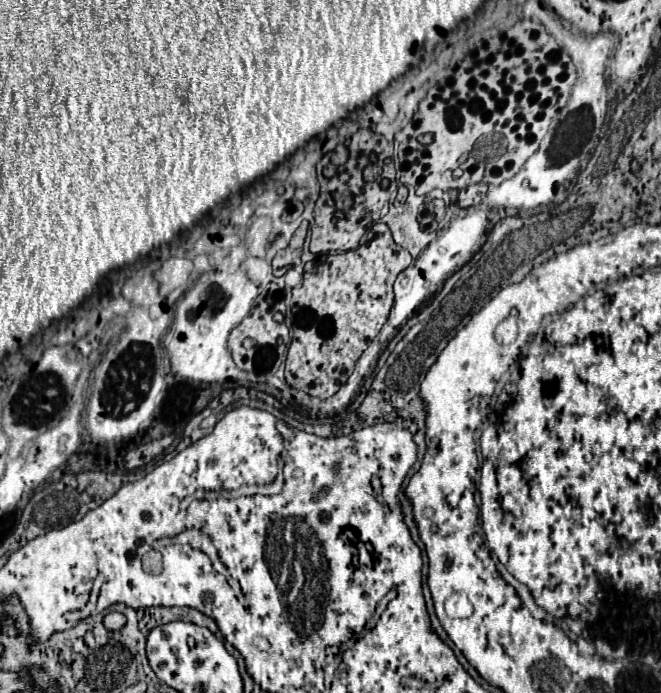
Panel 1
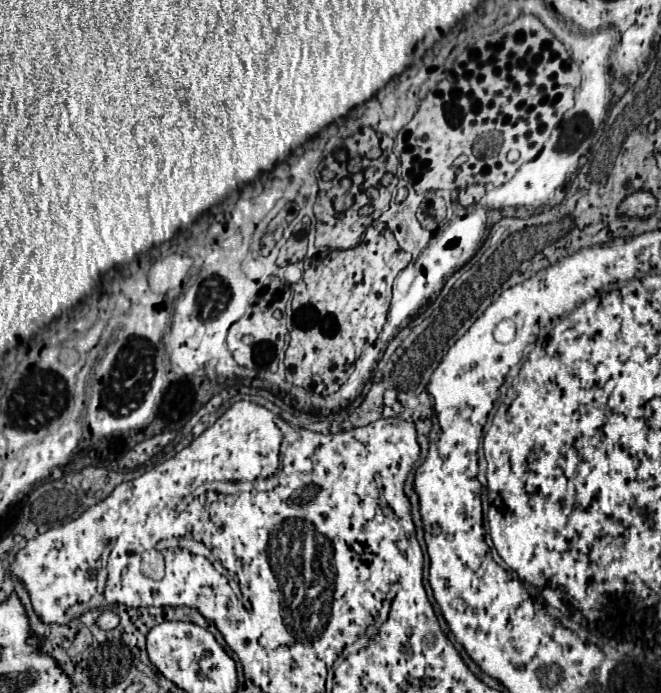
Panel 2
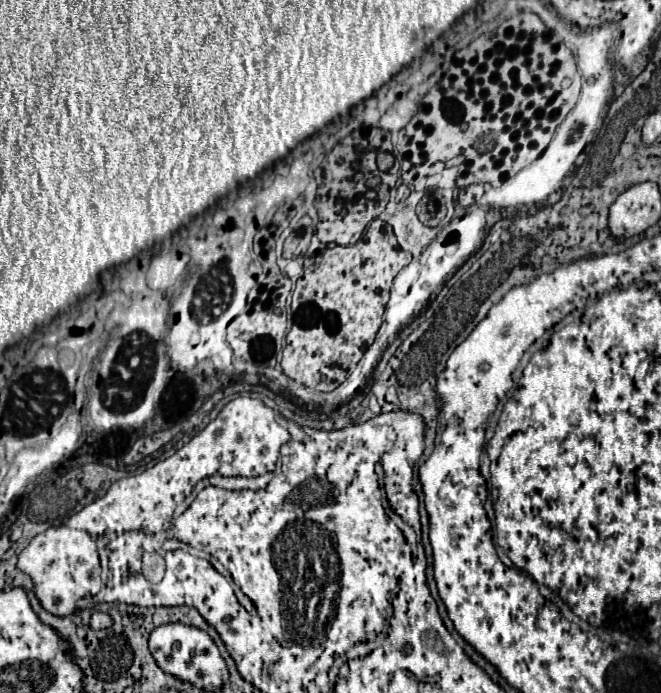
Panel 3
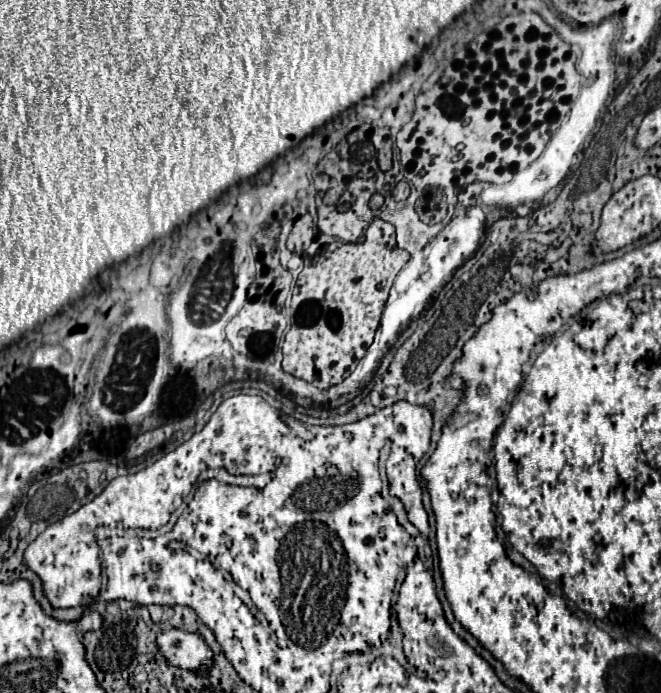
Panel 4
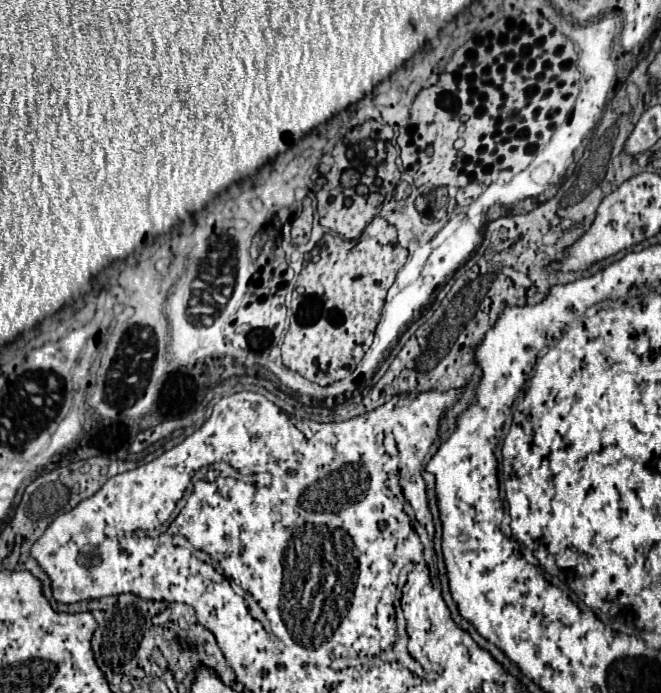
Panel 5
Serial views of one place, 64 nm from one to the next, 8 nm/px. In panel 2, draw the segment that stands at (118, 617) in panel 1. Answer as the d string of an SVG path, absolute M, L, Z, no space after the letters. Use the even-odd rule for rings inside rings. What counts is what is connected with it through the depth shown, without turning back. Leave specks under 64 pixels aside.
M102 612L100 616L98 616L98 620L96 620L96 626L100 626L102 630L112 630L112 628L116 628L116 624L120 622L120 618L116 616L116 612Z

